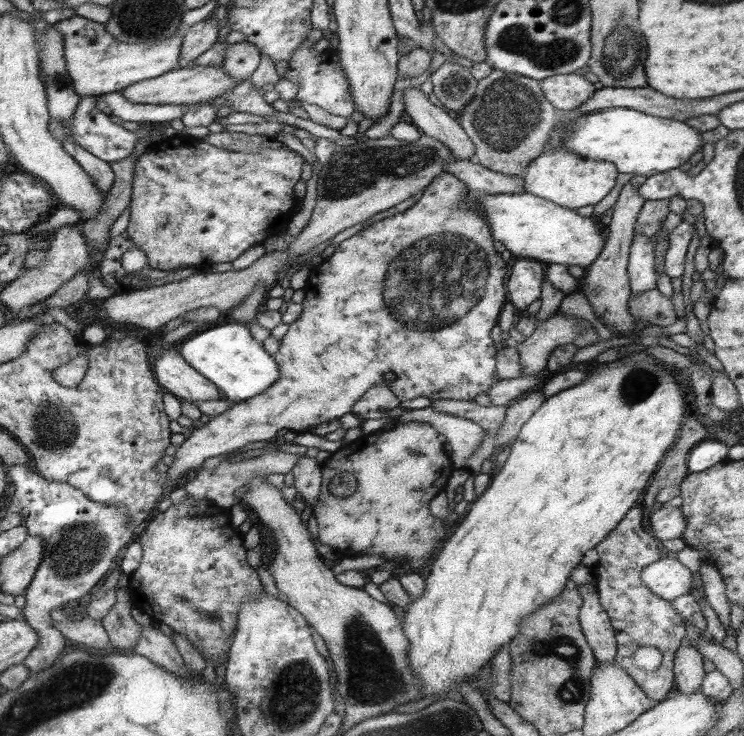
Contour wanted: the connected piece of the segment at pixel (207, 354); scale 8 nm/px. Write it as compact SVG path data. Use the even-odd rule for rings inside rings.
M223 324L197 332L197 336L183 342L181 358L185 358L185 362L189 362L201 376L211 380L221 390L225 402L233 404L261 396L281 378L281 366L277 358L267 354L263 344L251 338L251 332L245 328L245 324Z

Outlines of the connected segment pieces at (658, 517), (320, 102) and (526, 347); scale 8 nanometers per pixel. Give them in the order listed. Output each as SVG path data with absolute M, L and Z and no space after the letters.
M657 506L653 514L649 514L649 528L653 536L663 540L683 540L685 532L685 516L681 512L681 506Z
M313 26L309 30L305 40L293 52L283 80L299 86L297 94L295 94L295 100L299 100L301 104L315 104L315 106L327 110L329 114L349 118L353 114L353 110L355 110L355 104L353 104L353 98L351 98L351 88L349 88L349 84L347 84L347 80L343 76L343 68L337 64L339 62L337 52L331 50L329 46L325 50L315 50L313 48L323 38L325 36L321 34L321 28Z
M551 316L543 324L539 324L535 332L519 342L515 348L521 366L521 376L517 378L539 376L545 370L551 352L563 344L569 344L577 332L579 328L573 320L565 320L559 316Z

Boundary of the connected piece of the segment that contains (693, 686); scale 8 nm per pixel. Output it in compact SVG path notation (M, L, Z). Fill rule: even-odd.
M683 644L675 652L673 660L673 674L675 674L675 692L689 694L697 692L703 684L705 672L701 668L701 658L703 654L697 652L691 644Z

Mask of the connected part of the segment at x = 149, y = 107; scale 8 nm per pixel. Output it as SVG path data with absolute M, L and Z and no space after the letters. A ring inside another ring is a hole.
M109 92L95 96L95 108L103 114L117 116L129 122L143 124L161 124L171 122L173 118L181 118L193 106L153 106L153 104L133 104L121 92Z

